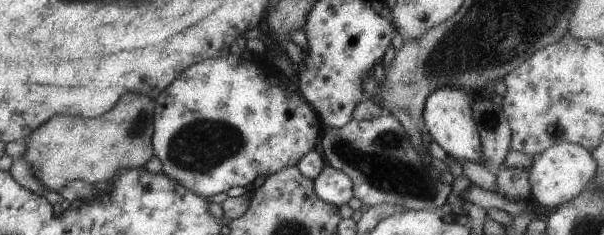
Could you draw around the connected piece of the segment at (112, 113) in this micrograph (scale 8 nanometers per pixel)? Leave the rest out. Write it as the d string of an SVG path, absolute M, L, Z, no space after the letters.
M124 93L110 111L94 119L54 115L24 139L25 152L20 159L30 164L45 188L54 191L72 180L92 184L109 181L120 168L144 168L153 156L152 109L150 97Z

